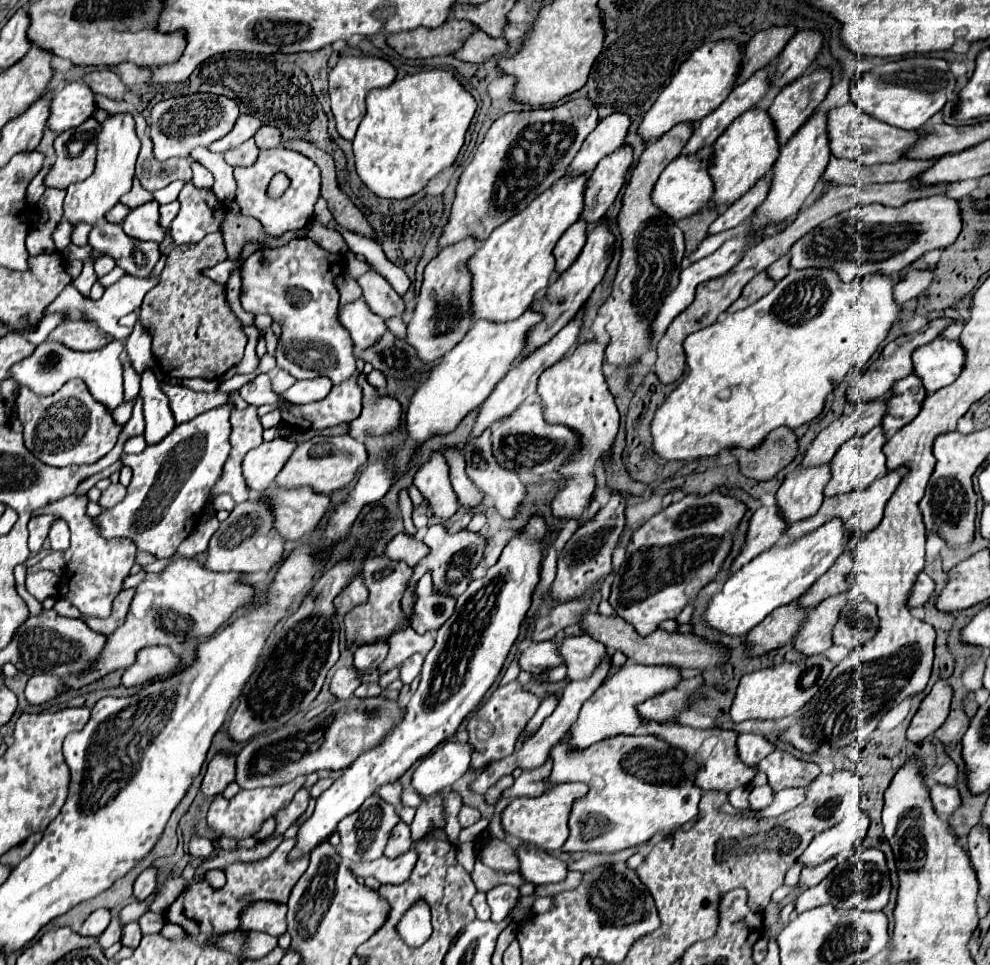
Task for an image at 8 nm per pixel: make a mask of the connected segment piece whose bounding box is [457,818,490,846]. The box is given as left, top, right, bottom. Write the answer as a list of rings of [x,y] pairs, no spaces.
[[[481,818],[478,823],[468,828],[463,828],[459,833],[457,845],[459,846],[465,842],[474,842],[473,840],[488,827],[489,823],[488,819]]]

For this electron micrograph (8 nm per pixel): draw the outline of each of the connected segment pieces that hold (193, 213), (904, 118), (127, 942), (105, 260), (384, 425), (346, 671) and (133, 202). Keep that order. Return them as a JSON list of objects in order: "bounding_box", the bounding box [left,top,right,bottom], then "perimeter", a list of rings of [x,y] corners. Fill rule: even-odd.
[{"bounding_box":[170,183,224,245],"perimeter":[[[186,183],[178,195],[180,211],[170,225],[170,235],[176,245],[198,243],[208,233],[220,231],[224,207],[210,189],[196,189]]]},{"bounding_box":[850,55,956,131],"perimeter":[[[916,55],[916,57],[888,61],[858,75],[852,81],[850,91],[852,91],[852,101],[858,105],[858,109],[864,115],[870,115],[874,119],[880,119],[888,125],[906,131],[918,131],[934,113],[938,113],[946,105],[948,95],[954,91],[954,87],[956,79],[950,73],[946,61]]]},{"bounding_box":[120,923,142,949],"perimeter":[[[128,923],[128,925],[124,925],[124,935],[122,935],[120,945],[134,949],[140,943],[140,937],[142,937],[140,925],[138,923]]]},{"bounding_box":[94,255,114,277],"perimeter":[[[110,255],[98,257],[98,259],[94,261],[94,271],[96,271],[96,275],[98,275],[98,277],[102,277],[102,275],[110,273],[112,269],[114,269],[114,261],[112,261],[112,257],[110,257]]]},{"bounding_box":[348,375,402,441],"perimeter":[[[360,375],[360,385],[364,391],[364,411],[360,419],[348,425],[350,437],[362,441],[364,435],[388,435],[398,431],[402,409],[396,405],[396,399],[377,395],[375,388],[366,381],[366,375]]]},{"bounding_box":[330,667,361,699],"perimeter":[[[340,667],[330,681],[330,693],[339,699],[347,699],[360,684],[361,681],[354,667]]]},{"bounding_box":[120,179,152,209],"perimeter":[[[134,179],[132,191],[128,195],[124,195],[124,199],[120,199],[120,203],[126,205],[128,209],[136,209],[136,207],[140,207],[140,205],[144,205],[148,201],[152,201],[152,193],[146,191],[146,189],[142,189],[142,185],[140,185],[138,179]]]}]

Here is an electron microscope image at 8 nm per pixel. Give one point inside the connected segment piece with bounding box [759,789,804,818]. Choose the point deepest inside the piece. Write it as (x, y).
(784, 801)

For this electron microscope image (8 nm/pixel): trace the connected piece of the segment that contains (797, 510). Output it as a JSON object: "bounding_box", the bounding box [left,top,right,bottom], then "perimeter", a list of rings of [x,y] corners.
{"bounding_box":[776,467,828,525],"perimeter":[[[828,467],[816,471],[794,469],[776,493],[776,507],[786,525],[812,517],[824,501],[824,483],[828,483]]]}

